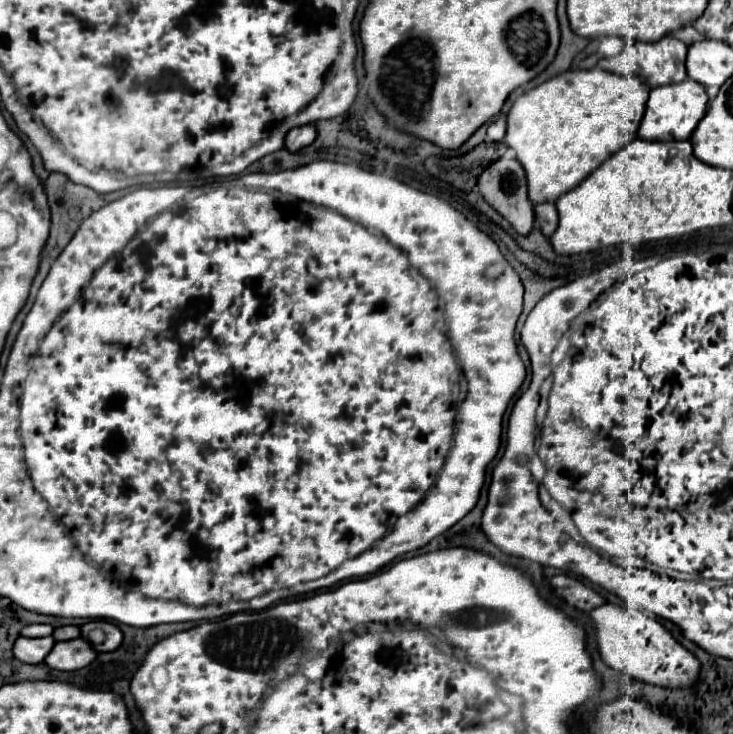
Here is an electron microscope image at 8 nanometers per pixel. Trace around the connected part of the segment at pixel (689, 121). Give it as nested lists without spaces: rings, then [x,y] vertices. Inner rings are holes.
[[[684,80],[678,84],[652,88],[638,136],[646,140],[662,140],[662,142],[670,138],[690,138],[698,122],[704,118],[706,106],[708,106],[708,94],[706,88],[700,86],[698,82]]]

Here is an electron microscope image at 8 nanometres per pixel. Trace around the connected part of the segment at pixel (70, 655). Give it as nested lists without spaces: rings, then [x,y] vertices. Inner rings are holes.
[[[76,638],[68,642],[56,642],[52,652],[46,656],[46,664],[54,670],[80,670],[96,660],[98,652],[88,640]]]

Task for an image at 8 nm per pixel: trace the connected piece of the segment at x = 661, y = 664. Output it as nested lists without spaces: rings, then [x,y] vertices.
[[[602,604],[590,610],[588,618],[596,630],[596,648],[606,666],[630,674],[636,680],[666,688],[690,686],[690,682],[698,678],[698,660],[682,648],[660,622],[652,618],[632,618],[624,606],[616,604]]]

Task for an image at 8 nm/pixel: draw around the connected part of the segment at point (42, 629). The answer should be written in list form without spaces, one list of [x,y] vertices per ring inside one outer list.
[[[30,624],[22,630],[22,636],[26,638],[42,638],[42,636],[50,636],[52,634],[52,626],[50,624]]]

